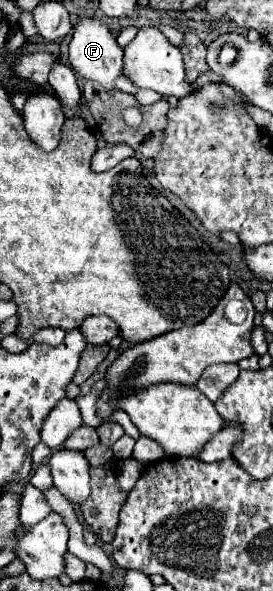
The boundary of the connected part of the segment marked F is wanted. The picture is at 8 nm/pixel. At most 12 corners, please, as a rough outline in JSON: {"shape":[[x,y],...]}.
{"shape":[[82,17],[70,63],[86,79],[114,87],[122,49],[106,21]]}

